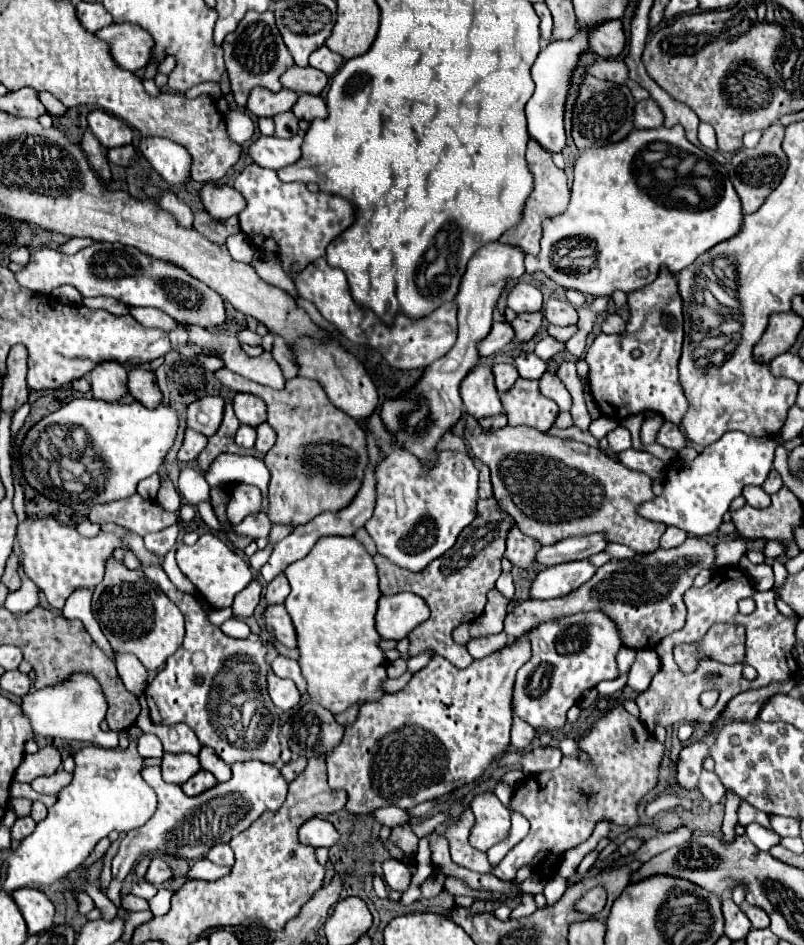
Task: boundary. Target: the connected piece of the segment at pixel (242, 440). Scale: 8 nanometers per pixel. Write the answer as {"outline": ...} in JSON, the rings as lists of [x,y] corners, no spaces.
{"outline":[[[241,424],[239,430],[237,430],[237,436],[235,436],[235,442],[237,446],[243,446],[243,448],[253,448],[255,444],[255,428],[253,426],[247,426],[247,424]]]}

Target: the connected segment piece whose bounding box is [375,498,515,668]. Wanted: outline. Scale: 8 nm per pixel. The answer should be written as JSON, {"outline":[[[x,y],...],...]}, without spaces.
{"outline":[[[487,498],[477,502],[477,518],[459,534],[457,544],[441,558],[431,562],[425,572],[411,574],[405,568],[389,562],[385,556],[375,554],[381,594],[389,596],[399,592],[415,592],[431,608],[431,618],[409,634],[409,656],[417,656],[425,650],[431,650],[433,654],[447,658],[457,668],[467,668],[473,662],[467,648],[463,644],[453,642],[453,630],[465,622],[473,622],[483,614],[487,592],[495,588],[495,580],[501,574],[505,538],[513,524],[515,524],[513,518],[499,508],[497,500]]]}

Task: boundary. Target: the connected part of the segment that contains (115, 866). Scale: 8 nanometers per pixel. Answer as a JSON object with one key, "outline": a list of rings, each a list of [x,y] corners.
{"outline":[[[249,760],[249,762],[237,762],[231,766],[233,778],[225,784],[217,784],[213,790],[207,790],[199,796],[185,796],[181,786],[167,784],[161,778],[159,766],[143,768],[143,780],[155,790],[159,798],[157,812],[153,818],[145,822],[145,826],[135,828],[127,832],[127,836],[121,840],[119,852],[115,854],[111,862],[111,874],[113,880],[109,888],[105,890],[105,896],[119,908],[121,906],[121,882],[131,872],[131,868],[137,864],[139,858],[143,858],[149,852],[169,852],[185,860],[193,860],[199,856],[205,856],[211,846],[219,842],[229,842],[233,836],[247,830],[263,812],[267,810],[279,810],[287,796],[287,782],[281,776],[281,772],[273,764],[265,764],[261,760]]]}

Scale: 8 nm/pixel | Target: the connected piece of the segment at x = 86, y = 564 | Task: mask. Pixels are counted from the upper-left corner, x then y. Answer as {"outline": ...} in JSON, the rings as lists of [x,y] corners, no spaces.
{"outline":[[[25,516],[23,522],[17,526],[17,538],[19,546],[23,550],[23,572],[29,580],[33,580],[41,592],[45,594],[47,602],[61,610],[65,606],[65,600],[71,596],[71,592],[79,588],[93,590],[105,576],[105,562],[113,554],[113,550],[121,548],[125,550],[123,564],[129,570],[137,570],[141,566],[141,560],[133,554],[131,548],[123,544],[123,540],[115,534],[97,534],[95,538],[83,538],[73,526],[59,524],[53,516],[45,518],[33,518]]]}

